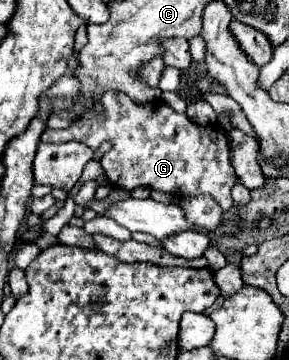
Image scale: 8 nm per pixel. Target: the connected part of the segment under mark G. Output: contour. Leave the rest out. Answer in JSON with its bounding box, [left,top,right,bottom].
[41,91,237,211]

